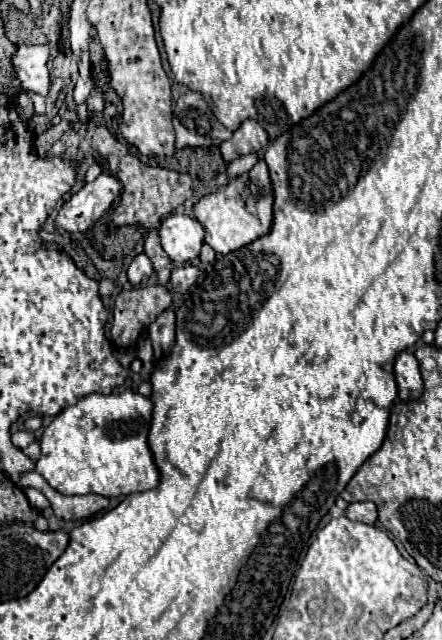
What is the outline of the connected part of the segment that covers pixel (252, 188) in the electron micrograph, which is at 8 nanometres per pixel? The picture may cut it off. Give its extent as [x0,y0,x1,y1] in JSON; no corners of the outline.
[195,160,273,254]

